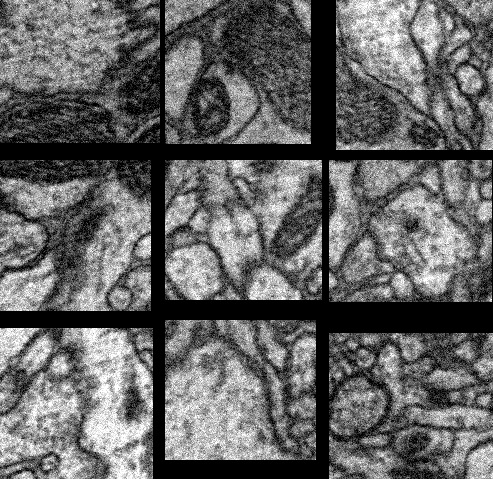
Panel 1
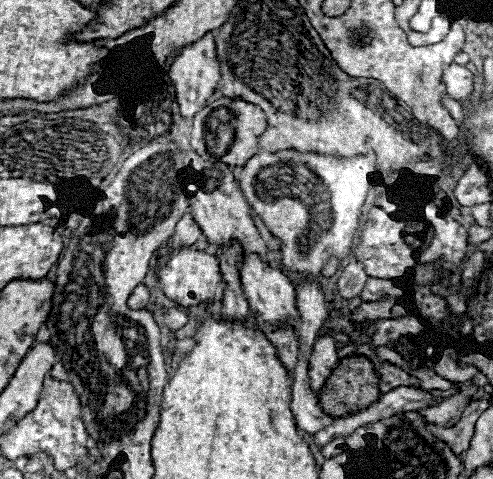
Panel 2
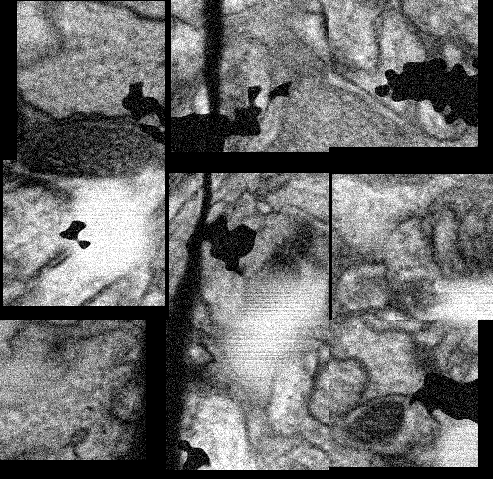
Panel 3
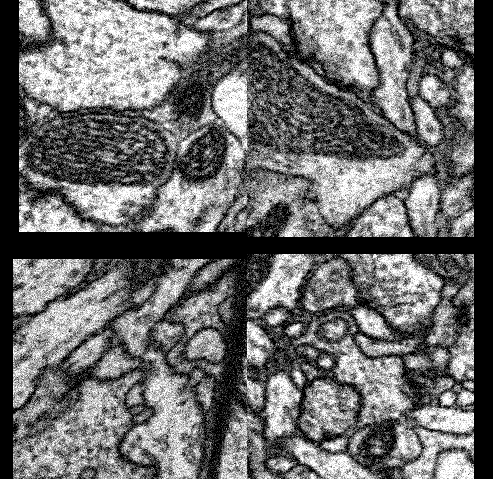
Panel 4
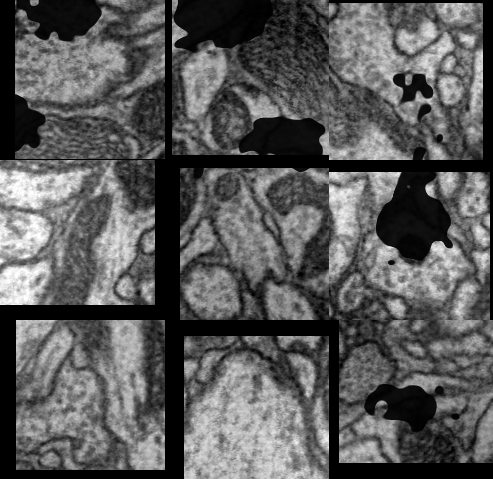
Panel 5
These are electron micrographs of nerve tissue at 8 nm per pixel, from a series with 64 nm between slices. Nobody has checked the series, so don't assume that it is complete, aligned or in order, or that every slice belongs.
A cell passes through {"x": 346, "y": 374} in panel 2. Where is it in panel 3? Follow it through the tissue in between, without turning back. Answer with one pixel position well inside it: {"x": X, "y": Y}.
{"x": 330, "y": 388}

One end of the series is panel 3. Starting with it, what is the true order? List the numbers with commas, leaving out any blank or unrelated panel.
3, 4, 1, 5, 2

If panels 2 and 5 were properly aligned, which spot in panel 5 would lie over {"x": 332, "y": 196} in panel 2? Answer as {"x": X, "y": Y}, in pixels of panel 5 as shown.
{"x": 329, "y": 208}

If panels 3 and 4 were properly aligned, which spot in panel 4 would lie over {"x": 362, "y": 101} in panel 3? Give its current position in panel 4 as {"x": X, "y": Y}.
{"x": 358, "y": 111}

